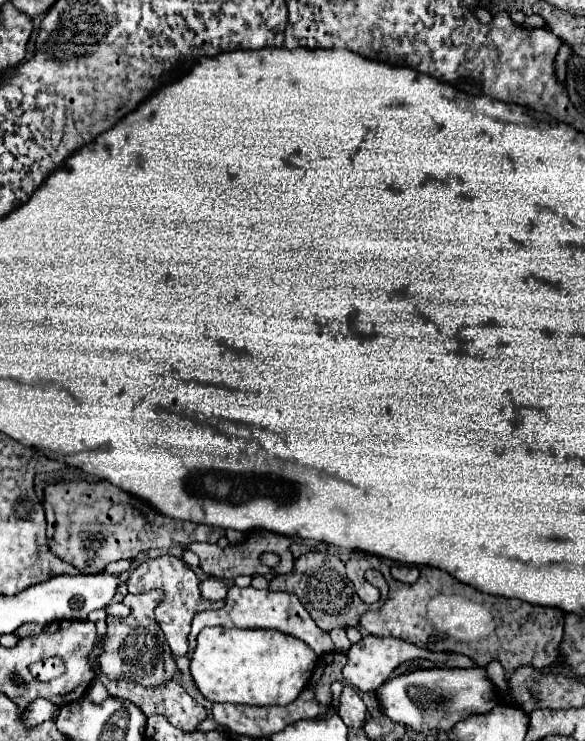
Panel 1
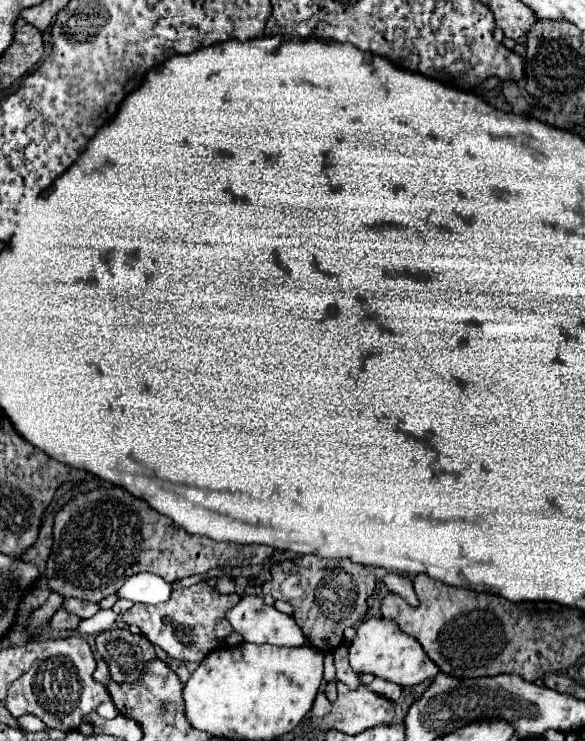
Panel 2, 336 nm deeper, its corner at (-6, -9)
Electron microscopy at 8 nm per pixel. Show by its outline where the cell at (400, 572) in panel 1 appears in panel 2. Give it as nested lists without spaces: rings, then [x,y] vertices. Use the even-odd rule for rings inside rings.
[[[386,574],[384,576],[384,584],[390,592],[394,594],[400,594],[408,604],[412,606],[418,606],[418,598],[416,598],[416,592],[412,588],[412,580],[406,578],[406,576],[400,576],[400,574]]]

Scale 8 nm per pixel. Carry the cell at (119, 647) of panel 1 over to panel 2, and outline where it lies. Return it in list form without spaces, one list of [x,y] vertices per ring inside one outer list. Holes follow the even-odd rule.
[[[120,628],[100,632],[96,636],[96,650],[110,666],[112,680],[118,684],[140,678],[146,662],[156,658],[154,646],[144,636]]]

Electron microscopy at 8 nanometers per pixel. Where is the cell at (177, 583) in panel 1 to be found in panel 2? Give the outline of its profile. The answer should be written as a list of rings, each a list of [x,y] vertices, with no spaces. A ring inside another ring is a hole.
[[[208,582],[194,584],[172,592],[172,598],[164,604],[134,604],[122,614],[128,626],[138,626],[140,632],[156,646],[164,648],[168,656],[184,662],[202,662],[208,652],[216,648],[232,648],[242,642],[242,636],[232,630],[226,620],[226,610],[240,602],[238,594],[220,594]]]

